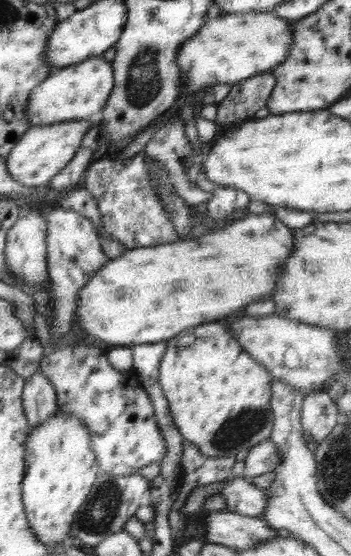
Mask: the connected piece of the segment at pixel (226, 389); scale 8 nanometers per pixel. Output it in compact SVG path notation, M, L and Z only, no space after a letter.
M208 322L168 339L159 366L159 379L177 430L187 442L195 444L201 454L209 456L212 462L229 455L244 459L247 451L269 439L273 429L270 402L272 375L263 364L243 351L227 323Z

